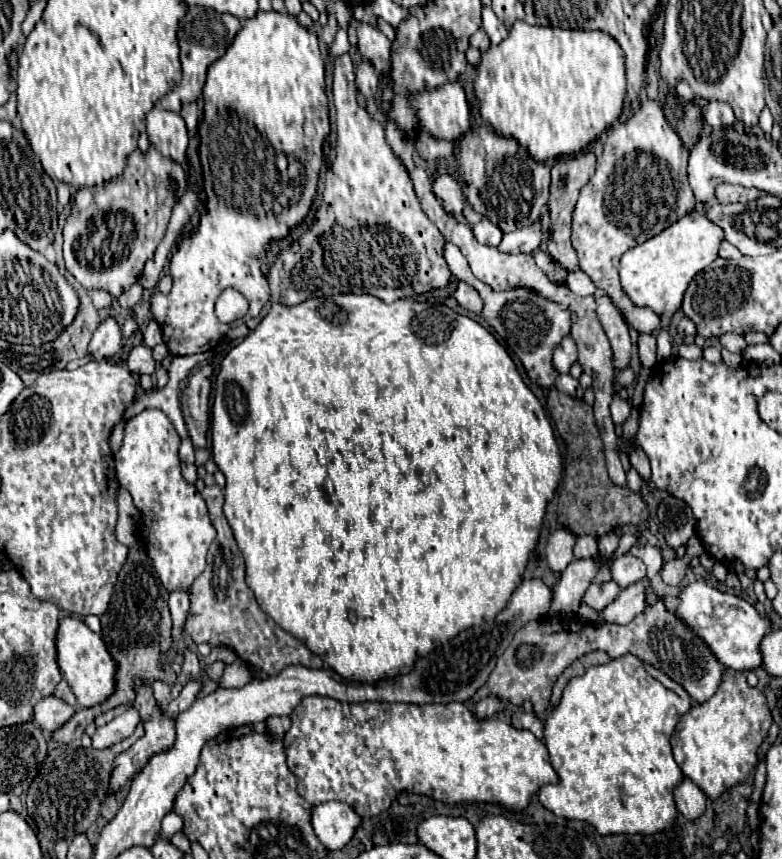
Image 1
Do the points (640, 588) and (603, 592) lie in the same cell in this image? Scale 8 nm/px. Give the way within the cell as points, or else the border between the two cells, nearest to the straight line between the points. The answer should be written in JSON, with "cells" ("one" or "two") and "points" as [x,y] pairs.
{"cells":"two","points":[[599,612],[603,611],[608,605],[611,605],[617,599],[617,596],[620,594],[621,589]]}

